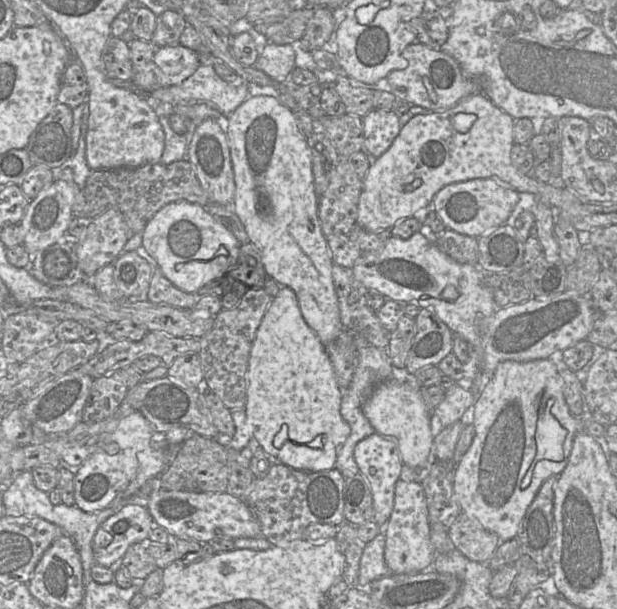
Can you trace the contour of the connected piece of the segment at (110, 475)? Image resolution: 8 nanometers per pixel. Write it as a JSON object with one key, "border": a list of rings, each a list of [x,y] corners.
{"border":[[[133,412],[120,420],[115,431],[102,434],[98,442],[116,443],[119,452],[110,455],[105,451],[91,454],[79,467],[74,477],[75,505],[85,512],[96,512],[111,506],[136,476],[141,464],[141,453],[151,445],[153,429],[140,412]]]}

